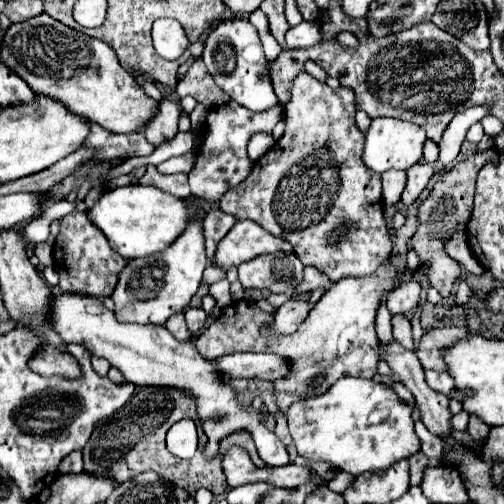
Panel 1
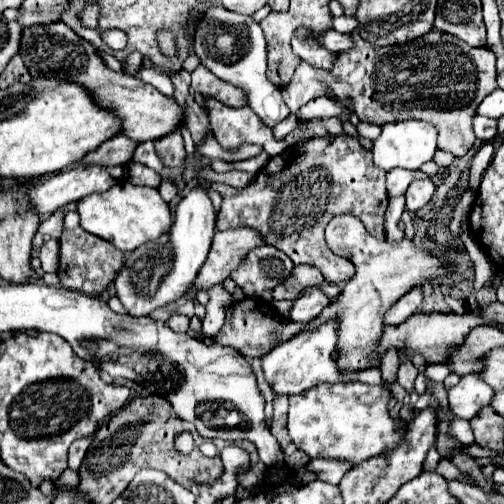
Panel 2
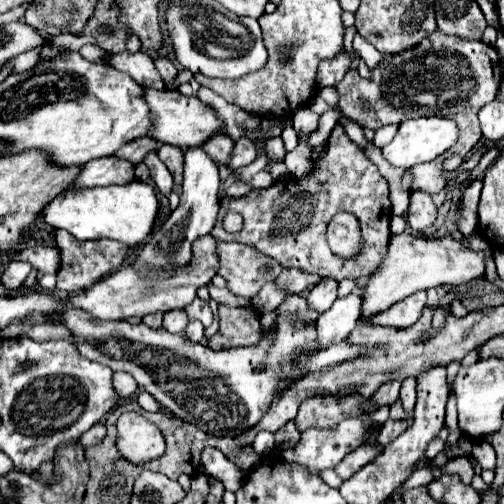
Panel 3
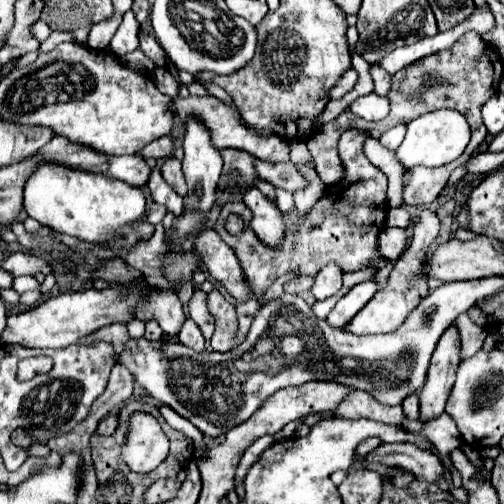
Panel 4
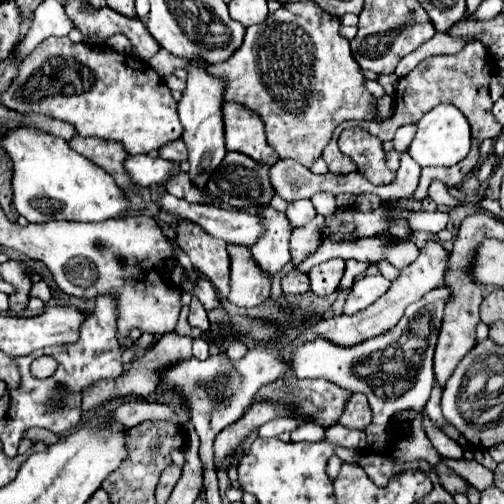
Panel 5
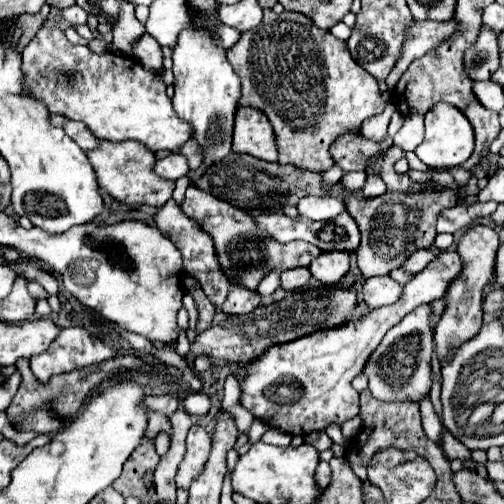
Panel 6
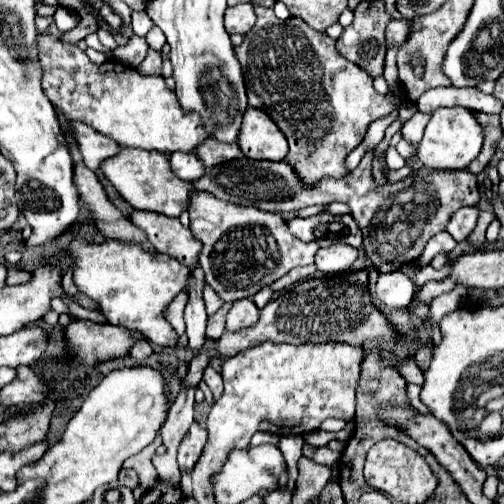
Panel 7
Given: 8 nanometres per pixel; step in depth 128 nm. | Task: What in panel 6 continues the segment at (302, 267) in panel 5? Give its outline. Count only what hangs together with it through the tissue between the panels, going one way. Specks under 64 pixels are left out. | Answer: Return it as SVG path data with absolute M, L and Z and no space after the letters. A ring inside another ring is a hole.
M420 250L420 252L412 252L412 256L408 256L408 260L402 264L402 270L408 274L420 272L422 268L426 268L426 264L434 258L434 252L430 250Z

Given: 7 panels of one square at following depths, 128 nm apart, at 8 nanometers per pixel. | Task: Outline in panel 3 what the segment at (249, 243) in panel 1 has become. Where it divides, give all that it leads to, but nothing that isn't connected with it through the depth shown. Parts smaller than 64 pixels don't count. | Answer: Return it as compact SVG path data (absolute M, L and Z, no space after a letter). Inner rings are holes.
M202 236L194 242L194 256L192 262L184 268L176 268L174 272L144 272L144 276L136 274L130 264L124 264L108 278L100 280L96 286L88 288L82 294L70 296L70 302L78 308L88 310L98 320L126 320L130 316L146 316L152 312L168 312L176 308L188 306L196 298L196 290L200 286L208 286L212 276L216 274L216 268L220 266L218 256L218 240L214 236Z

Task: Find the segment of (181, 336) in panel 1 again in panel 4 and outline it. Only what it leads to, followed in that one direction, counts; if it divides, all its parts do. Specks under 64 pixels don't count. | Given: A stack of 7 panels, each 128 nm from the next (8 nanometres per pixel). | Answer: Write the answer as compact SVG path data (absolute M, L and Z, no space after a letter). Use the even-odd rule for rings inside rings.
M172 290L156 292L148 302L144 302L138 308L136 318L144 320L144 322L148 318L154 318L166 336L176 336L186 320L182 304L180 304L176 292L172 292Z

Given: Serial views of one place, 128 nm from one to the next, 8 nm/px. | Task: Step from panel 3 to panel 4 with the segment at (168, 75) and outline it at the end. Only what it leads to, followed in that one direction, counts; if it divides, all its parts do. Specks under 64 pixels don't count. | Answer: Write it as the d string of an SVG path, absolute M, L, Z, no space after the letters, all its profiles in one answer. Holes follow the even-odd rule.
M140 32L140 48L158 68L166 68L166 54L154 36Z

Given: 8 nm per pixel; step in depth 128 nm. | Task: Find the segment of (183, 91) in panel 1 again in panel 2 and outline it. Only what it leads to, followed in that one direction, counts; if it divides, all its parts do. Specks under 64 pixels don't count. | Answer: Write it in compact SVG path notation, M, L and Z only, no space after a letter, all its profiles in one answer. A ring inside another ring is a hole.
M198 66L194 72L192 72L192 88L196 92L200 92L202 96L210 96L226 106L244 106L246 100L244 100L244 94L242 90L226 84L224 80L216 78L208 68L204 66Z

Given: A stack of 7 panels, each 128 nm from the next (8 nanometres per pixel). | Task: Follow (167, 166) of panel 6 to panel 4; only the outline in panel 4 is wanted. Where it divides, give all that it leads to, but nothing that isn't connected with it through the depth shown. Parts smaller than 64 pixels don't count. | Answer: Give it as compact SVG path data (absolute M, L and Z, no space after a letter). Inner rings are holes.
M132 154L132 156L110 156L108 158L108 170L104 172L108 178L122 180L130 186L144 186L148 182L150 168L144 162L144 158Z

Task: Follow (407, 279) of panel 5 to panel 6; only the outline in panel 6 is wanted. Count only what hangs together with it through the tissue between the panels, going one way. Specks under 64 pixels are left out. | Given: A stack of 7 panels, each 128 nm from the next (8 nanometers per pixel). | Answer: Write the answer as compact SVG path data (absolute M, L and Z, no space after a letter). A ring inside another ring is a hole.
M444 250L422 272L412 274L412 278L404 284L404 292L398 302L370 310L358 320L348 320L348 324L326 328L286 344L274 344L256 360L256 364L246 368L244 382L240 384L240 404L268 426L302 436L322 432L330 424L342 424L354 418L360 410L360 400L358 392L352 388L352 378L362 372L368 354L408 312L420 304L442 298L458 272L460 256L456 250Z

